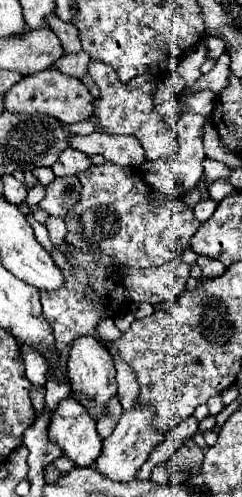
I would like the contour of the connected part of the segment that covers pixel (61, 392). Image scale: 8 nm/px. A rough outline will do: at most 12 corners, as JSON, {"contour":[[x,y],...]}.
{"contour":[[48,380],[46,408],[52,414],[58,402],[70,396],[68,384]]}

